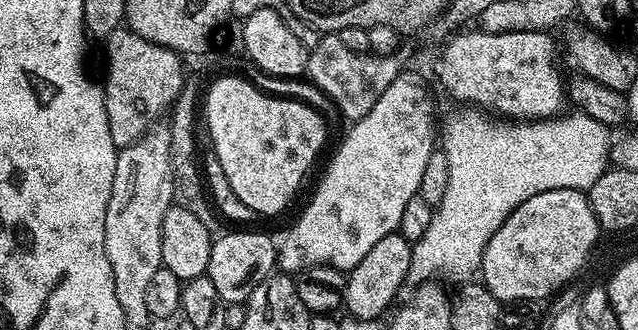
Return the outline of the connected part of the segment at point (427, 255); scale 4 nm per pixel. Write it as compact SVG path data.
M476 110L480 112L458 112L455 114L454 117L451 118L450 121L446 124L446 129L441 129L440 132L440 151L445 154L445 156L448 158L448 190L444 190L444 198L439 202L439 204L436 205L436 211L434 214L434 217L432 218L432 222L428 226L428 231L425 232L424 238L420 238L419 240L413 241L412 247L410 249L410 253L412 254L412 262L410 263L410 275L409 279L413 281L415 285L423 284L425 282L431 281L434 277L438 276L447 276L450 280L458 280L457 282L466 282L471 279L470 276L479 271L482 266L482 255L484 254L484 250L488 246L488 242L492 238L492 234L496 234L496 230L500 230L500 226L504 226L504 222L511 216L511 214L514 213L515 210L518 209L518 207L523 204L524 202L528 202L528 198L532 198L535 196L538 192L547 192L548 190L564 190L565 188L577 188L579 190L588 190L592 187L592 185L596 182L596 178L600 178L603 174L603 172L606 171L608 165L610 164L610 146L612 143L612 135L610 136L611 129L607 127L607 125L601 124L600 122L596 122L596 118L588 118L588 114L584 114L583 112L577 111L577 110L570 110L570 113L567 114L567 116L560 116L561 114L555 115L555 120L552 120L553 118L530 118L527 119L525 122L515 122L513 119L510 118L496 118L500 120L493 120L490 116L485 116L485 111L482 110Z

